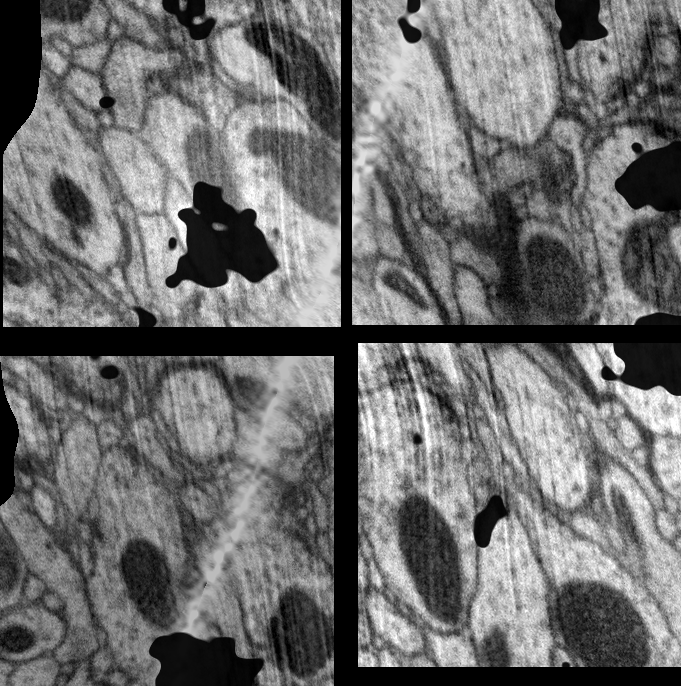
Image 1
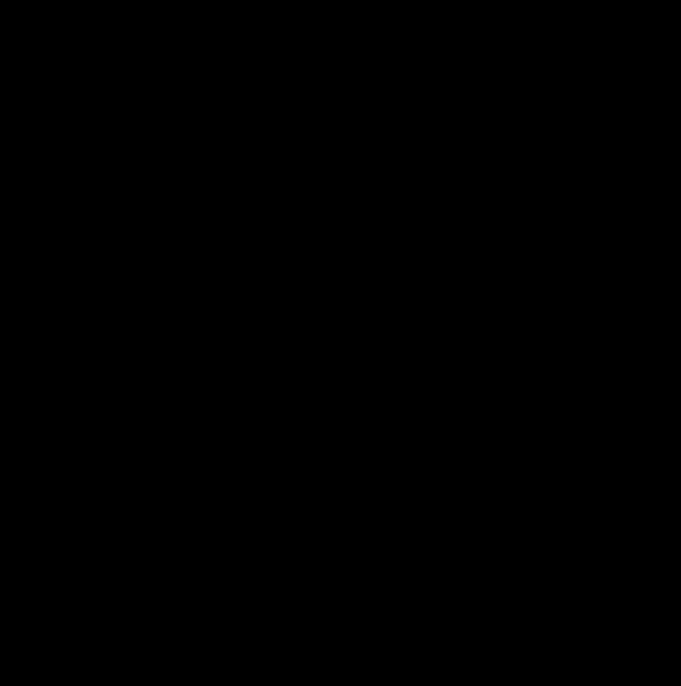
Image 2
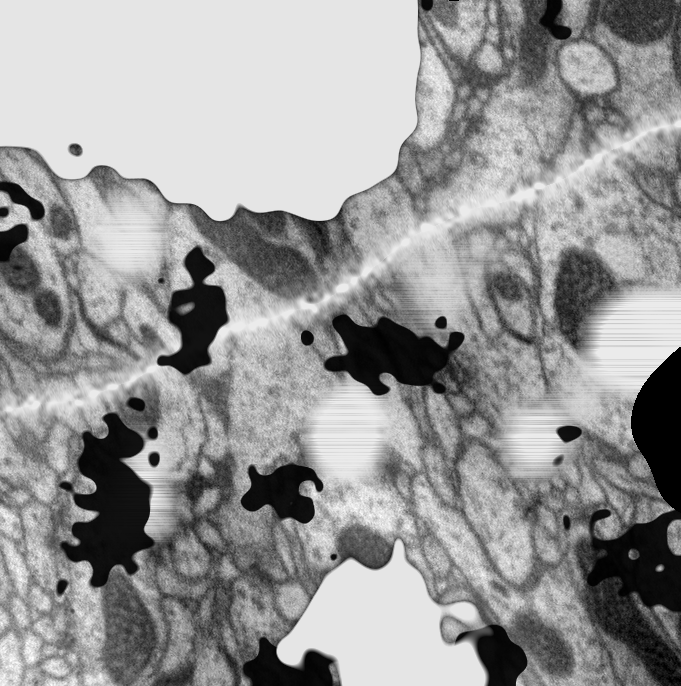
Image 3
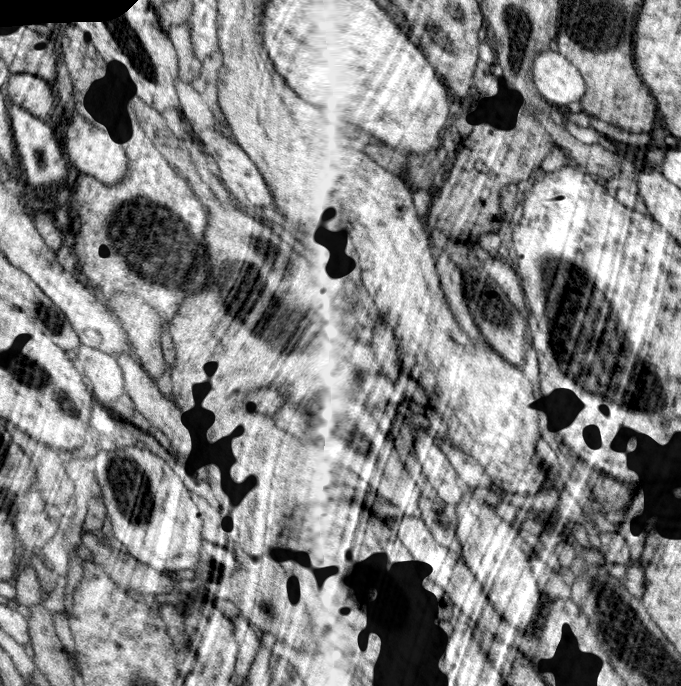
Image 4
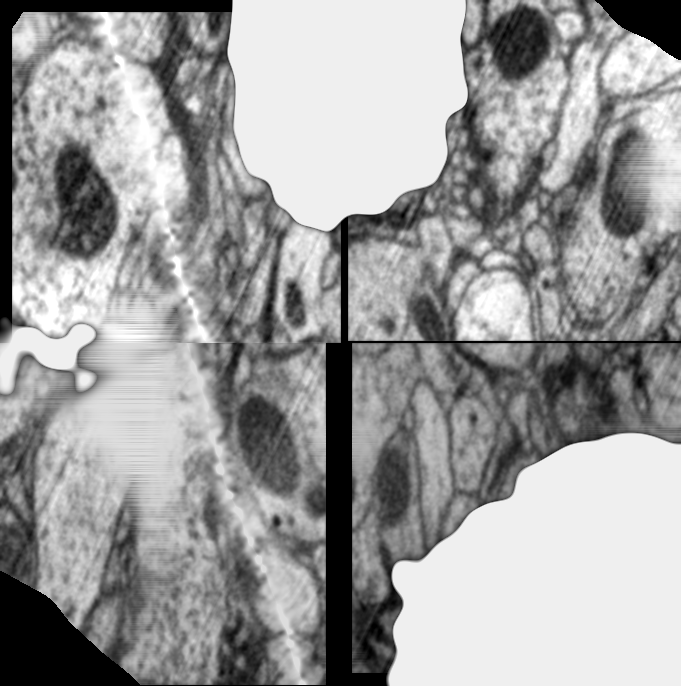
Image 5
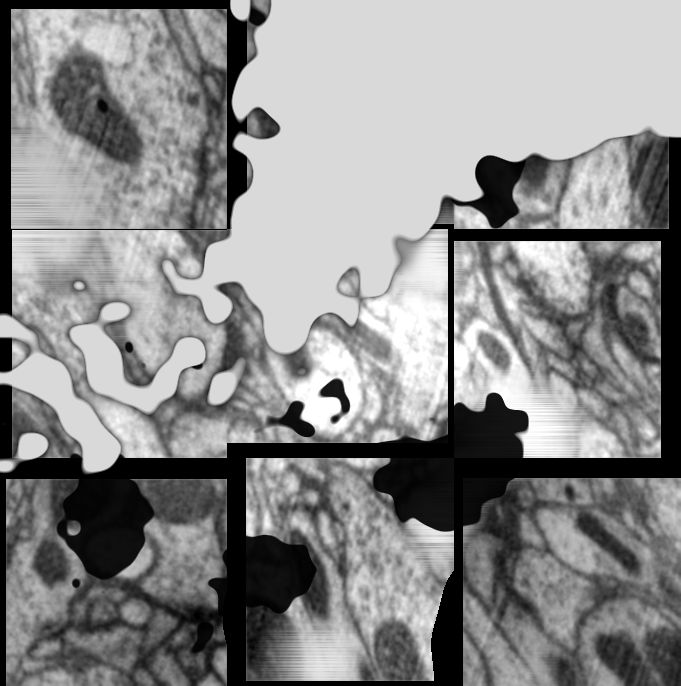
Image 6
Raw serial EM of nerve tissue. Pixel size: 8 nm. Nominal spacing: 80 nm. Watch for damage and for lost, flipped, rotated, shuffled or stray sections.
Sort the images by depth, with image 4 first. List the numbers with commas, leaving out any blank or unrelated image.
4, 3, 6, 5, 1

